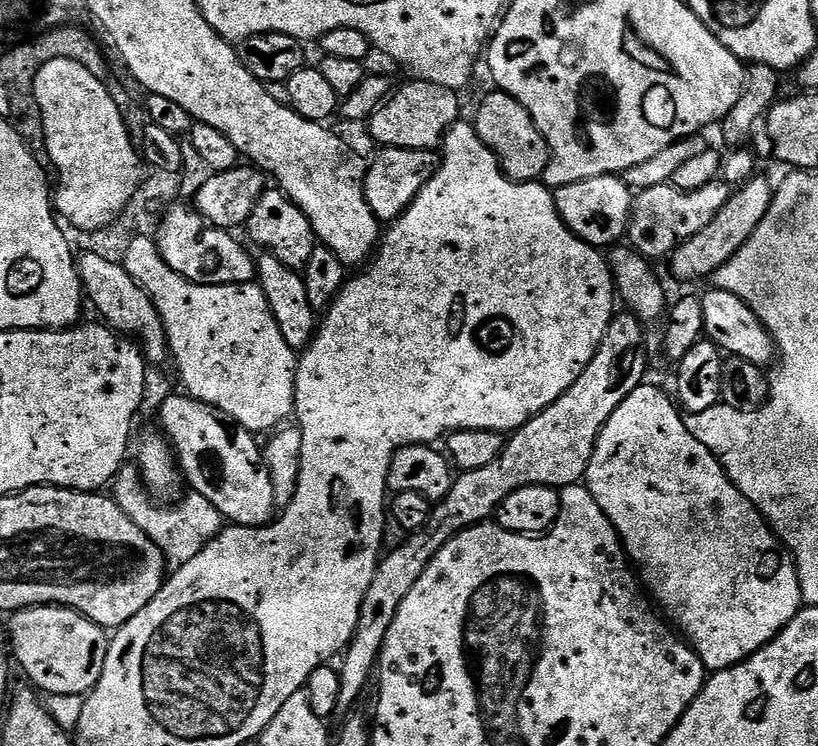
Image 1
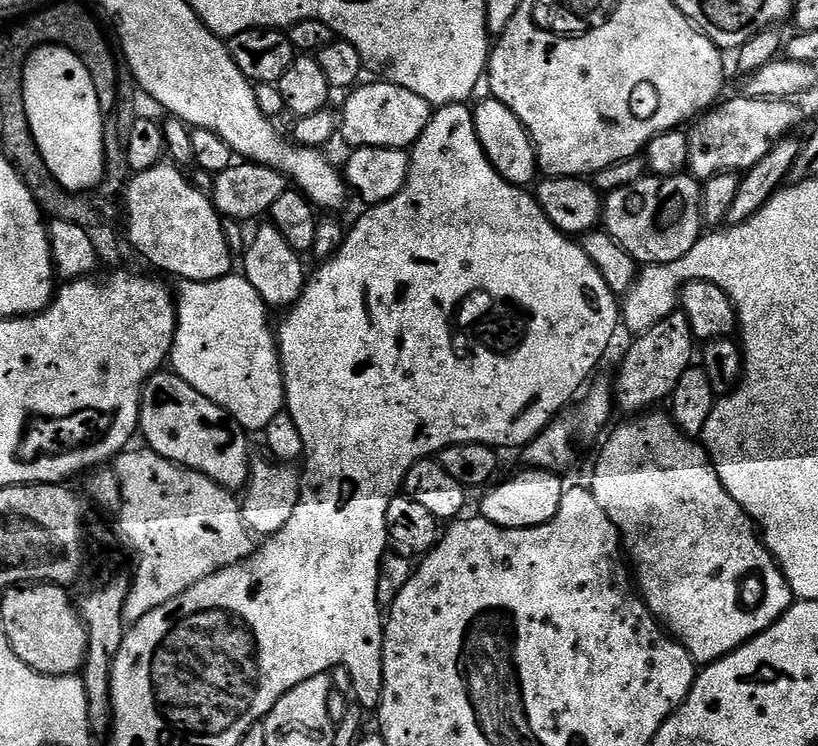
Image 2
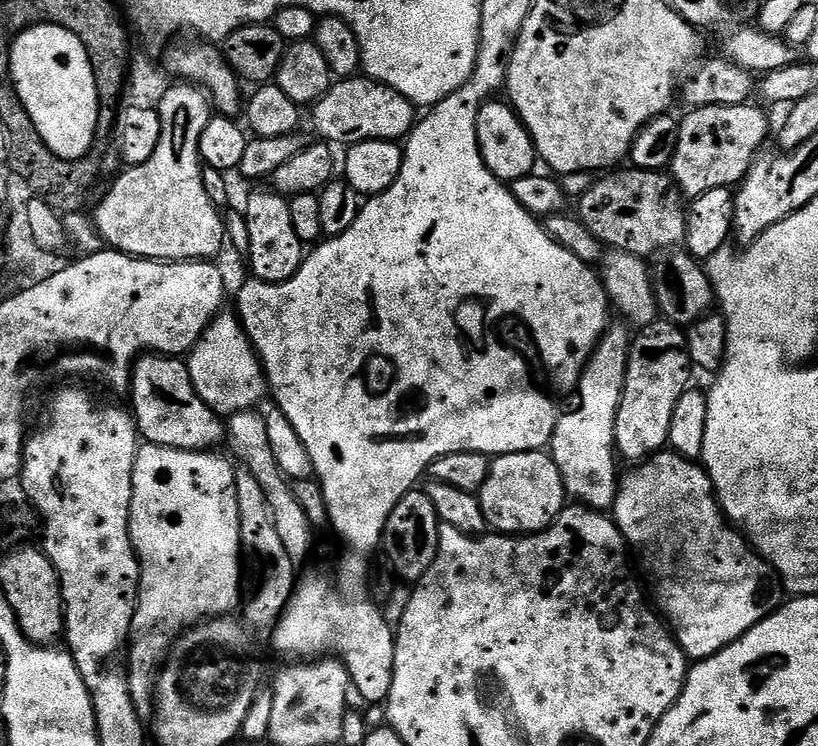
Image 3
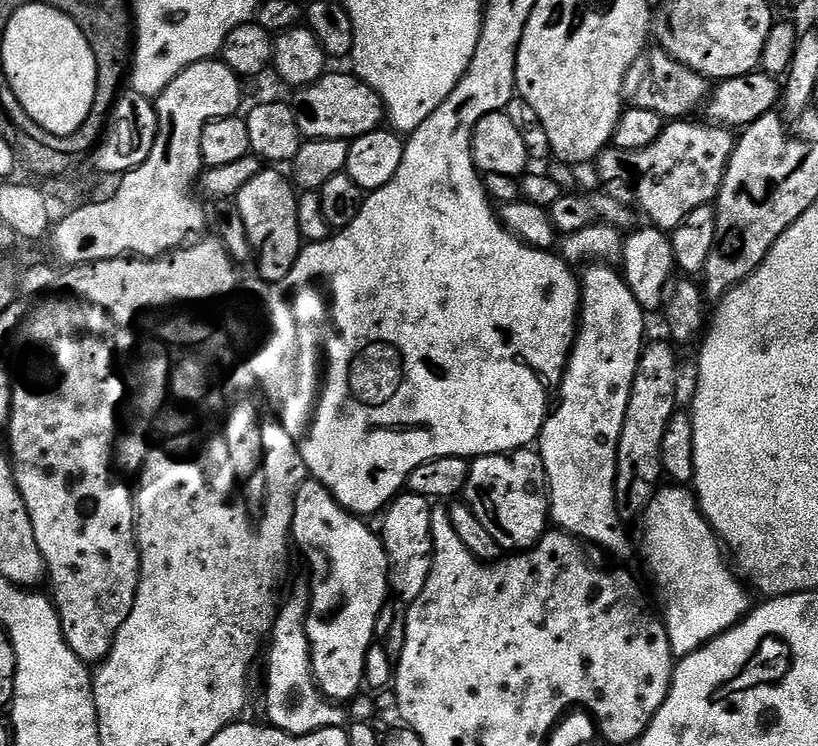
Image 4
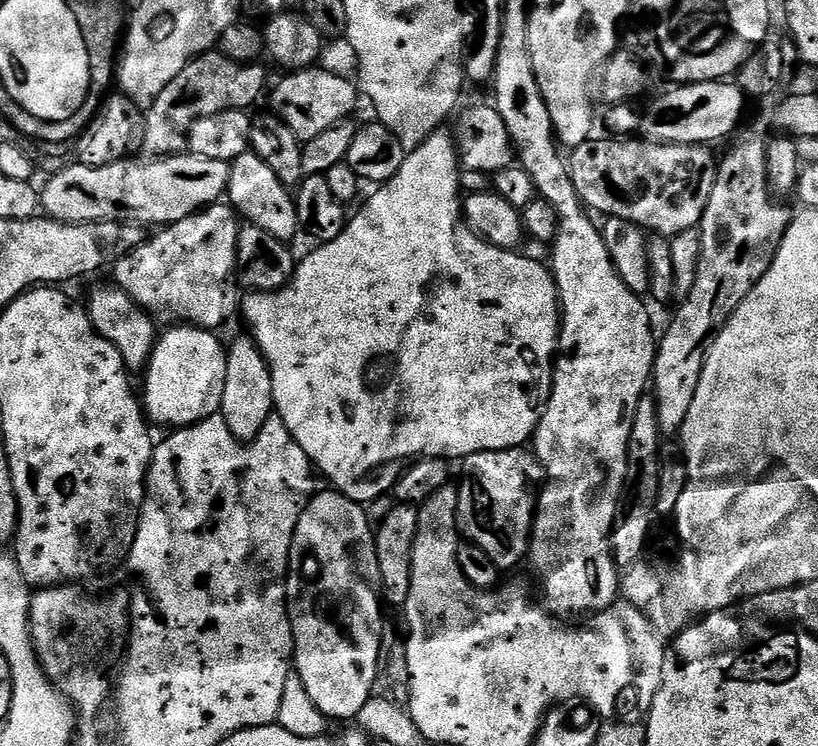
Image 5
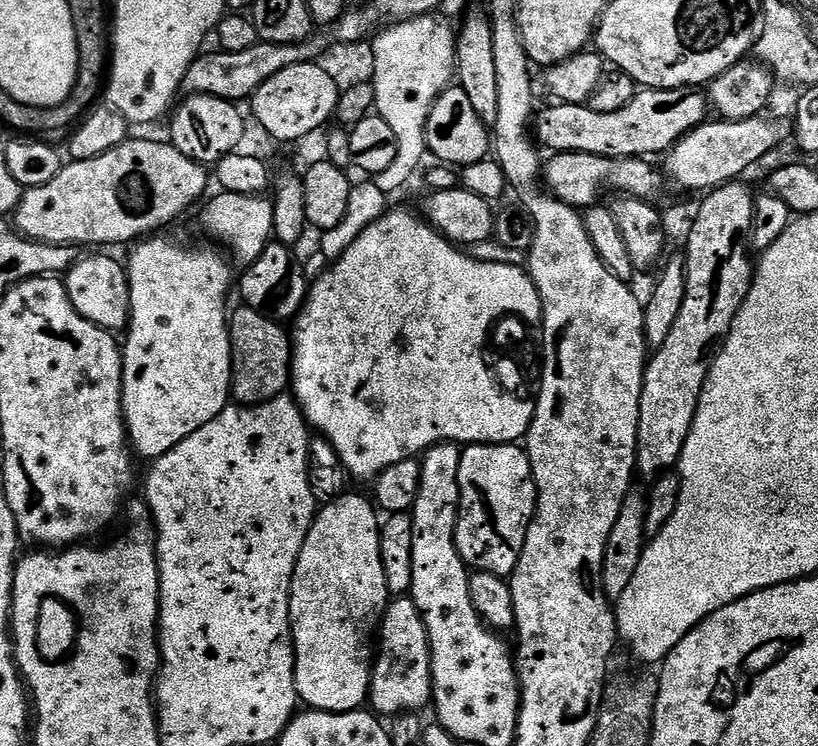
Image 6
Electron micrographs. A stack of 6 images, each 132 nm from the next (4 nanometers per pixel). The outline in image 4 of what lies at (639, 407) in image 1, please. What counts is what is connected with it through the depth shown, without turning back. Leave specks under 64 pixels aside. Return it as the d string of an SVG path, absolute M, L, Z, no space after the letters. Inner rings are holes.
M661 487L644 509L642 523L644 523L644 537L640 540L640 552L644 555L644 568L652 579L652 588L656 591L657 602L660 603L659 611L662 613L664 628L668 632L672 655L683 658L709 644L714 637L729 632L748 615L749 589L730 564L728 569L728 564L724 561L725 549L722 547L722 541L716 535L716 531L709 526L708 519L701 514L695 495L687 487Z

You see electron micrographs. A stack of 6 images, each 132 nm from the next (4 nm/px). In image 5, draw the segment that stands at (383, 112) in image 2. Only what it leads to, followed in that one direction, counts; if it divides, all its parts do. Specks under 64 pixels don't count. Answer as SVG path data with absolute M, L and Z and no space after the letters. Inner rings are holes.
M319 66L289 71L272 92L274 115L286 124L300 142L318 138L330 126L349 119L356 108L358 88L351 79L327 73Z

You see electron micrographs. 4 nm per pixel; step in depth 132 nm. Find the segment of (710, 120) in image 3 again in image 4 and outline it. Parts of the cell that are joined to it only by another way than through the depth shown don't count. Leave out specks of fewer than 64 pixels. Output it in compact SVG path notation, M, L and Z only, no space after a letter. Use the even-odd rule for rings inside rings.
M681 118L665 123L658 139L642 150L605 148L594 161L594 169L604 183L603 191L635 206L641 213L644 211L648 215L647 223L661 230L678 227L686 214L698 210L698 206L712 204L720 194L737 137L719 124L692 122Z

